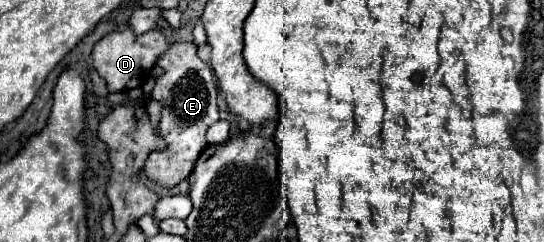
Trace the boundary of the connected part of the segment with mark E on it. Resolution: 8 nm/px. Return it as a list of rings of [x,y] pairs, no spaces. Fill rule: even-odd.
[[[186,41],[172,43],[170,49],[156,61],[156,65],[164,69],[164,75],[156,79],[156,87],[152,89],[150,97],[164,103],[158,129],[168,147],[166,151],[152,151],[144,163],[144,171],[150,179],[158,181],[162,187],[174,187],[184,177],[190,175],[194,163],[208,145],[206,141],[208,127],[220,119],[216,107],[216,85],[210,67],[202,63],[200,57],[196,55],[194,43]]]

